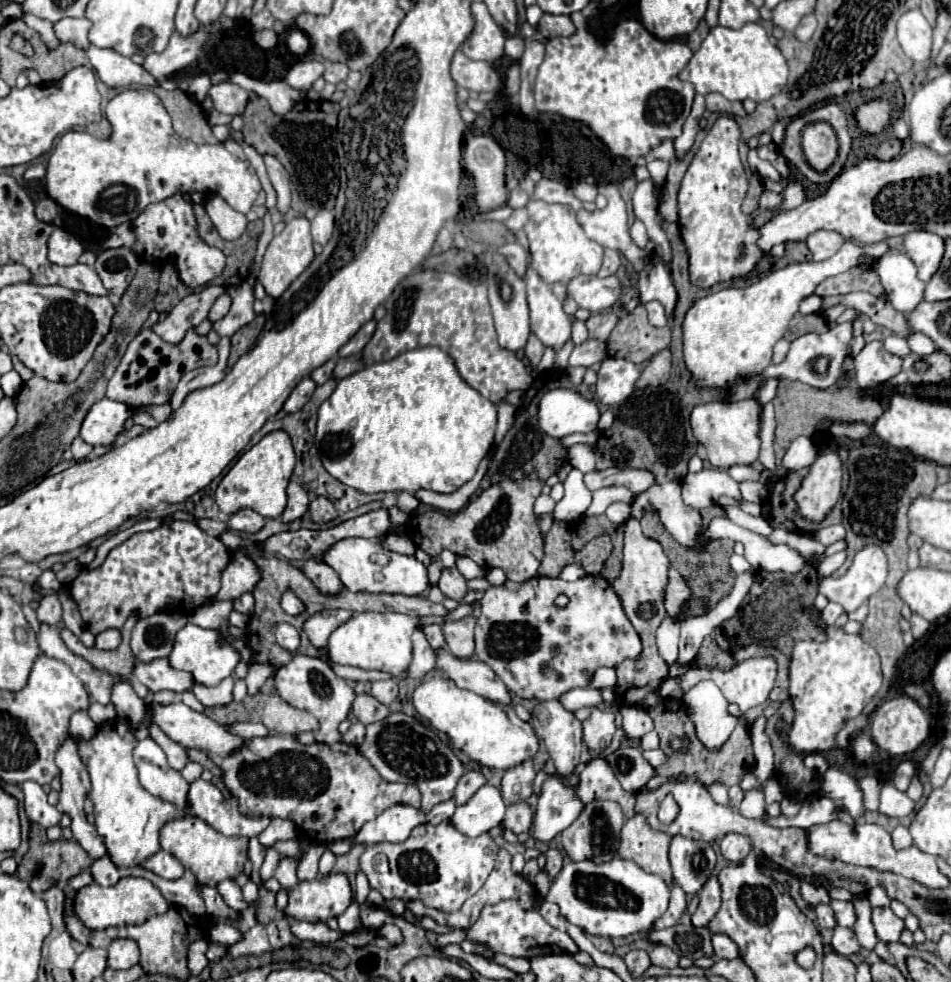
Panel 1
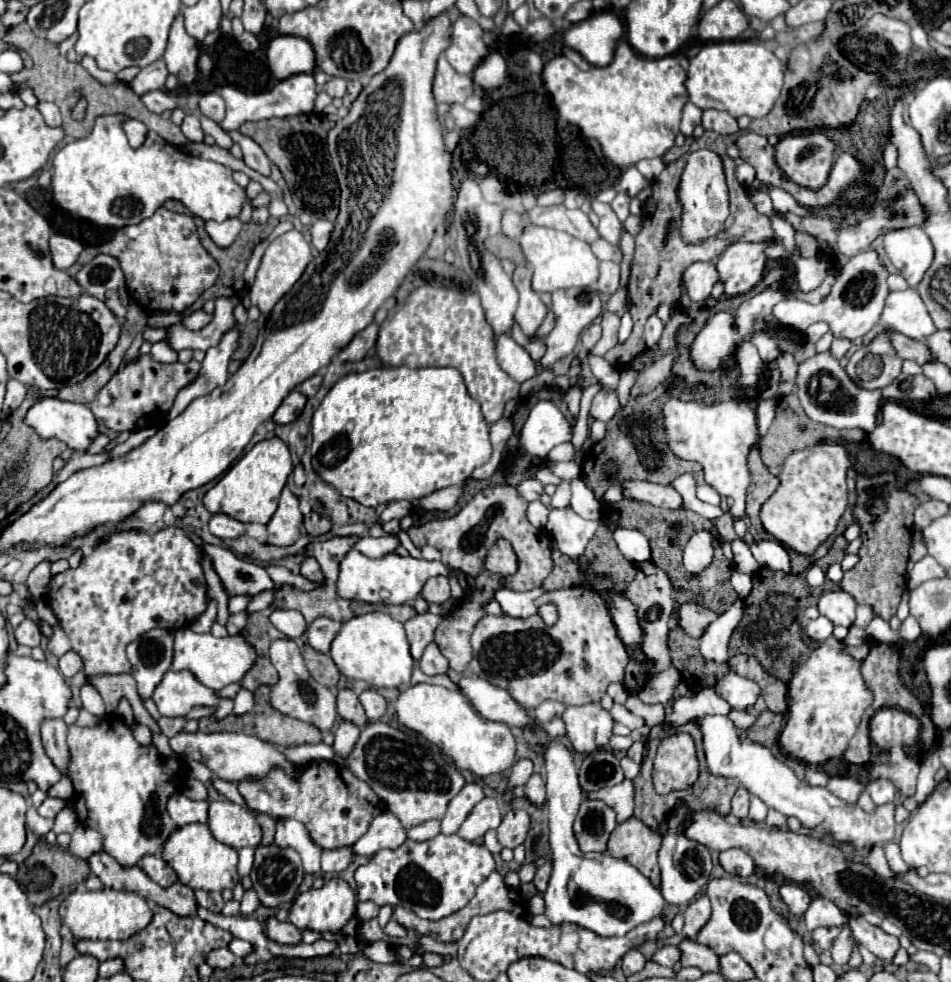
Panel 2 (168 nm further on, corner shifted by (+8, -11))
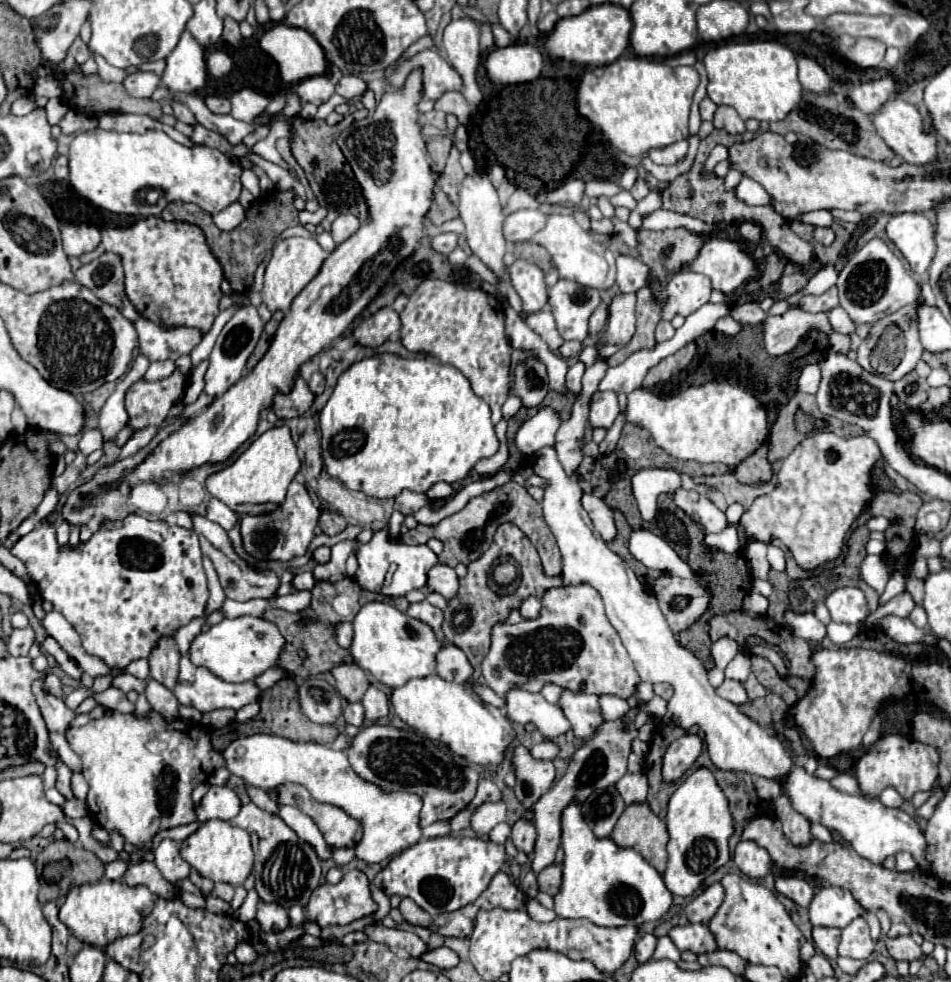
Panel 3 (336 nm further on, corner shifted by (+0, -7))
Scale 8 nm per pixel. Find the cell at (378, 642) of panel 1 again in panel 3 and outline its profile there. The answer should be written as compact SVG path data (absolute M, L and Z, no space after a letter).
M369 602L357 612L353 628L355 636L351 644L351 656L381 684L397 688L409 678L423 678L435 672L435 656L443 648L443 642L425 622L409 618L385 602Z

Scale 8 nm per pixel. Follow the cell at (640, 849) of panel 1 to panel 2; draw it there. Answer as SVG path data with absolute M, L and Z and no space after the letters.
M629 818L621 822L607 844L607 852L613 858L627 860L635 866L643 876L647 876L653 886L661 886L661 874L657 864L657 852L661 846L661 836L645 826L637 818Z

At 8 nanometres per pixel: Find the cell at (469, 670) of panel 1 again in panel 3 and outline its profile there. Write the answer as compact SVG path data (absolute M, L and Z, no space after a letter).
M513 688L505 698L507 716L517 724L533 722L545 738L557 738L571 728L563 710L557 704L545 702L541 694L527 692L523 688Z

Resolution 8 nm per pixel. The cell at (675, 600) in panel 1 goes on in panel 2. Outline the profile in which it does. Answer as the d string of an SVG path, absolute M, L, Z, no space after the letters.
M683 602L681 606L677 606L677 618L679 618L679 628L687 636L699 638L703 634L703 630L717 618L717 614L703 608L701 604Z

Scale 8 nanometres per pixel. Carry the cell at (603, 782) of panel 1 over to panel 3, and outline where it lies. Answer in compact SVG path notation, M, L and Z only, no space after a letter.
M643 772L637 774L625 774L619 782L617 782L617 790L623 796L625 804L633 804L633 802L645 802L647 798L647 778Z

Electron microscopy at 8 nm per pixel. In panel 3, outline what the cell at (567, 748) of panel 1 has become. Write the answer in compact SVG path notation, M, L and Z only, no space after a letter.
M571 802L561 818L563 828L563 886L555 896L555 914L561 918L587 918L597 926L639 926L649 920L659 920L671 906L671 892L667 890L661 874L645 862L645 858L633 848L619 848L611 838L597 840L585 820L581 818L579 802Z

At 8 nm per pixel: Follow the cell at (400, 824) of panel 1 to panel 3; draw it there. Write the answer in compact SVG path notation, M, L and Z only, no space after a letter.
M253 734L231 742L231 746L223 752L223 758L231 774L243 778L255 788L271 790L287 782L301 784L317 802L339 806L351 818L359 820L363 838L355 846L355 856L369 864L383 862L423 838L419 826L419 812L423 806L421 798L413 792L383 790L377 784L363 780L351 768L343 750L333 750L315 742L293 742L271 734Z

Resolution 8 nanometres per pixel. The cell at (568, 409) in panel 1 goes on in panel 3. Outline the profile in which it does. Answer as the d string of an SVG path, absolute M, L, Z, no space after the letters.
M541 408L533 418L523 422L515 436L515 446L523 454L533 454L543 446L555 444L557 428L561 426L561 420L555 410Z

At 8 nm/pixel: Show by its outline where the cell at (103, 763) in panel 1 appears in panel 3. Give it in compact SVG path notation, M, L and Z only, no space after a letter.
M109 710L99 720L93 720L81 728L69 728L65 736L73 752L77 752L83 760L83 776L89 784L87 806L91 818L95 818L95 822L105 830L117 830L129 844L135 846L145 846L159 830L195 822L197 814L191 800L193 788L225 766L225 758L213 750L211 734L201 724L165 720L155 710L149 716Z

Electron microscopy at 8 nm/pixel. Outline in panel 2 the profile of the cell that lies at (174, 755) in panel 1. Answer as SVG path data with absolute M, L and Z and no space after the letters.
M153 628L127 646L133 678L141 698L149 698L173 660L173 632Z

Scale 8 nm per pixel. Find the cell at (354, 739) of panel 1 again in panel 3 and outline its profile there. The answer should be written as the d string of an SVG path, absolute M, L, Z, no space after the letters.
M347 702L347 704L345 704L345 710L343 710L343 716L345 716L345 722L347 722L347 724L355 724L355 726L359 726L359 728L361 728L363 722L365 722L361 702Z

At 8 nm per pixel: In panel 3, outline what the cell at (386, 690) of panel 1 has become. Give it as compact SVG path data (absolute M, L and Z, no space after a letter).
M369 686L369 690L361 698L361 704L365 706L365 718L367 720L383 718L389 712L389 700L387 700L387 696L381 690L377 690L375 686Z

